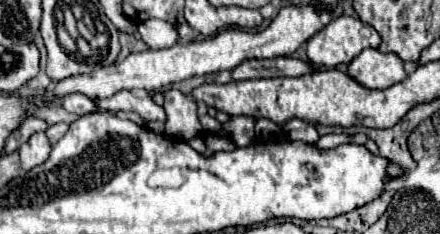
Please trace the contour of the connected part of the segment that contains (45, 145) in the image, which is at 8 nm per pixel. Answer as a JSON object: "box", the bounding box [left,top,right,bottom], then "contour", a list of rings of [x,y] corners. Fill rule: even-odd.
{"box":[19,133,51,169],"contour":[[[35,133],[27,143],[23,143],[19,147],[19,155],[21,155],[21,167],[23,169],[33,169],[41,163],[47,161],[51,153],[51,143],[49,139],[45,137],[45,133]]]}

